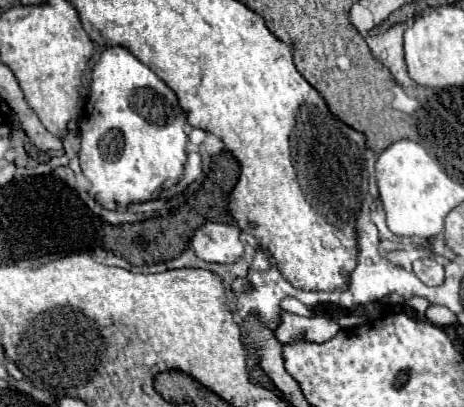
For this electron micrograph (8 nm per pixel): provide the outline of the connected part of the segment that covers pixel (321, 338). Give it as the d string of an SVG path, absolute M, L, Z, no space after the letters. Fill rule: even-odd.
M283 312L281 324L277 328L277 340L281 344L295 344L295 342L327 342L331 340L341 328L327 316L313 316L303 318L297 314Z

